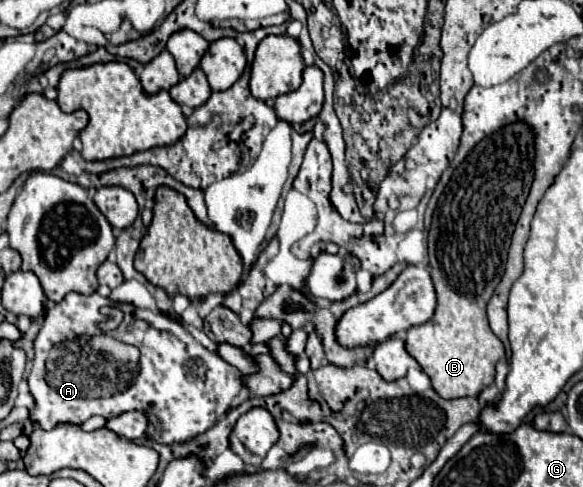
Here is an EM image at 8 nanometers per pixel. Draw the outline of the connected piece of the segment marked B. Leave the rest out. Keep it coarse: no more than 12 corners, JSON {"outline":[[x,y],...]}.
{"outline":[[515,121],[453,171],[429,229],[435,323],[405,345],[443,399],[505,345],[485,307],[535,179]]}

